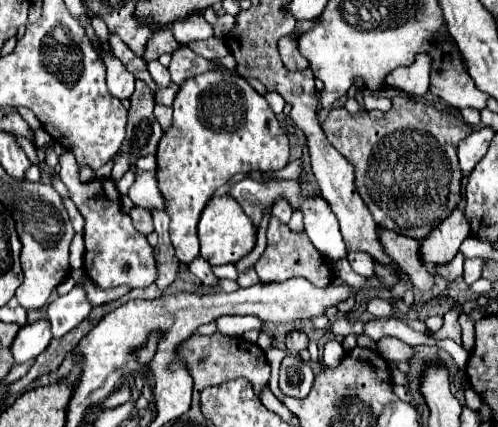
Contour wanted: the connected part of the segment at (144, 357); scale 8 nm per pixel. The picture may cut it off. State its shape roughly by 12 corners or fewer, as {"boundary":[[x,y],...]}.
{"boundary":[[158,333],[150,335],[148,345],[138,351],[140,363],[150,363],[156,351]]}

